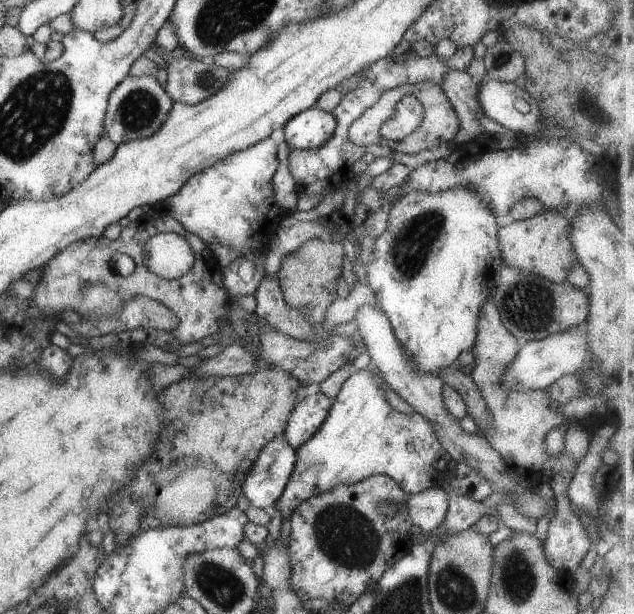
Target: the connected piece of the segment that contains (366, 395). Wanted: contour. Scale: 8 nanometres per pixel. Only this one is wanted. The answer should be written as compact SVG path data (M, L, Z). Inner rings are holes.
M367 367L364 370L357 370L354 372L346 381L342 384L338 395L335 397L332 405L330 406L328 415L324 420L324 423L319 427L319 430L310 438L306 443L303 443L300 447L297 447L296 450L296 461L293 472L289 477L288 483L282 492L282 495L277 499L277 502L274 505L277 509L280 510L281 516L283 519L291 519L293 511L298 507L299 503L309 500L314 496L325 494L329 492L331 488L336 487L339 483L345 483L346 485L352 485L353 483L358 483L359 481L368 479L372 476L386 476L392 478L398 485L402 488L402 491L405 491L408 494L417 494L423 491L426 491L430 488L440 488L444 483L446 477L452 475L448 469L448 463L451 460L451 457L446 453L446 450L440 445L439 439L435 434L433 425L425 418L422 417L418 412L412 413L412 415L405 415L394 410L386 401L384 396L384 391L379 387L379 380L373 375L374 371L371 370L371 367Z

